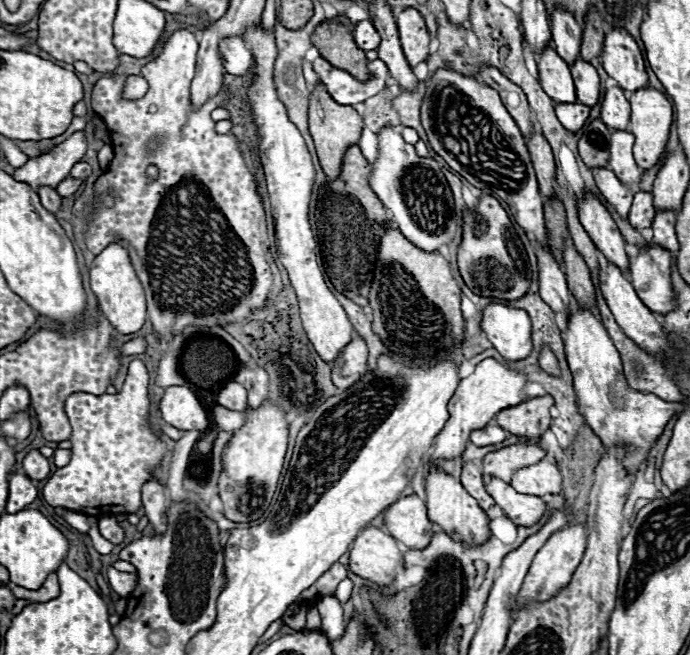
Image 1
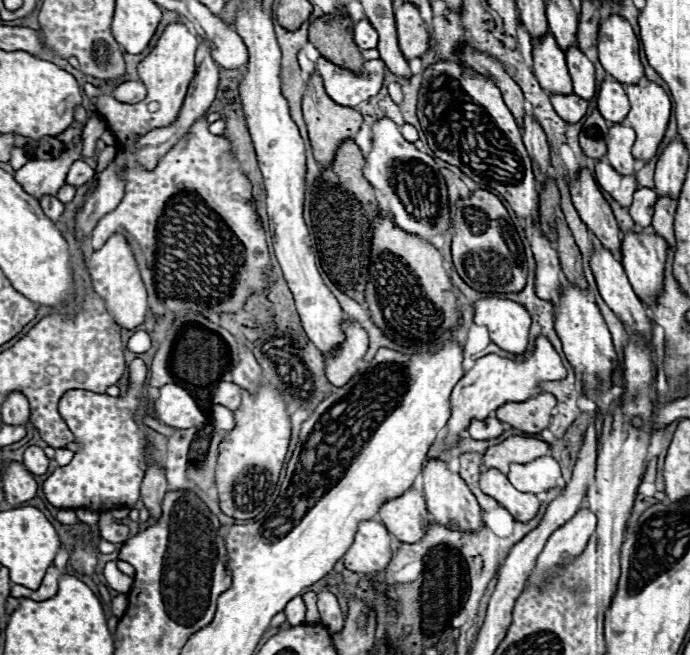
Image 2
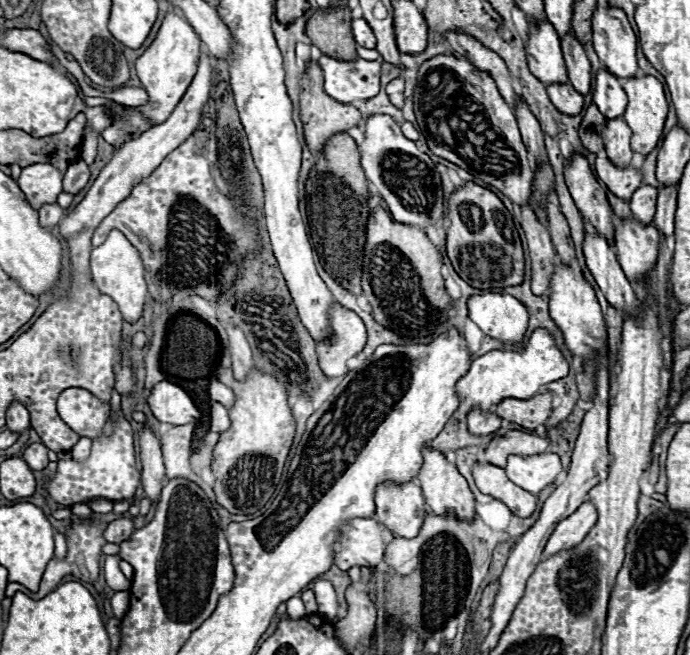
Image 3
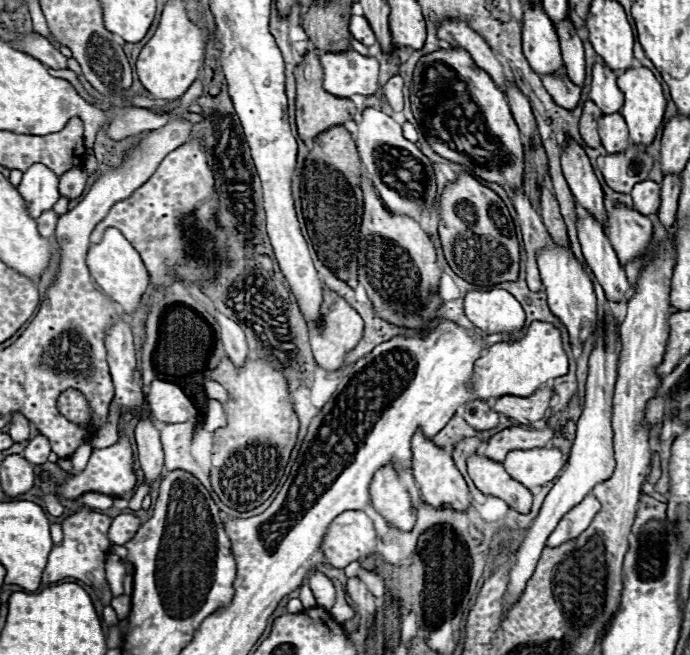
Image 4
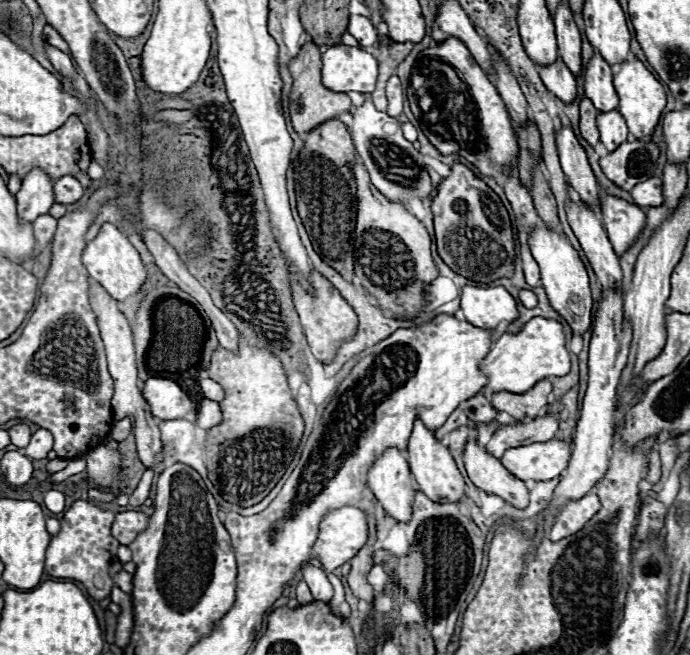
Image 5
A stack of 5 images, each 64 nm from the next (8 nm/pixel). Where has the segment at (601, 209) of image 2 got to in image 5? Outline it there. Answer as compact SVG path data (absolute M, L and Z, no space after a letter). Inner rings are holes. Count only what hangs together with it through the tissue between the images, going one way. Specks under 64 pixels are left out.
M562 128L560 134L556 134L556 146L558 146L562 170L570 182L570 186L578 192L578 196L584 204L588 204L592 210L598 212L600 210L598 182L588 164L586 152L578 144L578 138L574 136L572 128Z

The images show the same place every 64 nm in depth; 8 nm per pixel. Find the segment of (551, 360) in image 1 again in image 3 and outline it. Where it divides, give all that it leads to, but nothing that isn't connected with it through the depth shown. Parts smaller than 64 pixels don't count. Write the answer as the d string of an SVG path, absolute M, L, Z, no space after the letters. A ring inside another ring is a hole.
M536 328L526 346L516 350L492 350L472 362L466 376L462 376L456 384L460 406L454 414L454 420L464 420L472 408L490 412L496 404L500 404L506 398L528 400L538 394L542 384L560 380L564 376L568 376L568 362L556 348L554 338L544 328Z

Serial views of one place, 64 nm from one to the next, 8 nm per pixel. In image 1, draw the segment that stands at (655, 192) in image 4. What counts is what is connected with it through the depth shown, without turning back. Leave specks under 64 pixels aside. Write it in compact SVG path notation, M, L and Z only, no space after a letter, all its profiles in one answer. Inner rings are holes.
M636 192L634 194L634 204L630 208L630 224L640 232L644 228L652 226L652 220L656 216L656 210L652 206L652 194L648 192Z

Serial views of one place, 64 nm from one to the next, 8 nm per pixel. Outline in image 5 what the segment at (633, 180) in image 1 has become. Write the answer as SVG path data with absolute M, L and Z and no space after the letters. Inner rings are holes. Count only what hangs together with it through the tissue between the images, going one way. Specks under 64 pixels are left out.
M618 110L600 112L596 120L598 120L598 130L600 130L600 142L610 152L628 140L628 128L626 128L626 122Z

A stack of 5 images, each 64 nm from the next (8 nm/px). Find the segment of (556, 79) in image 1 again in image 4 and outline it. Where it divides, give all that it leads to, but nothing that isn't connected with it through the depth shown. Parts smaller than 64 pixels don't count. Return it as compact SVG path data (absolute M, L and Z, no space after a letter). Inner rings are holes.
M526 6L522 42L524 56L536 74L548 76L562 70L564 64L558 46L558 34L542 6Z

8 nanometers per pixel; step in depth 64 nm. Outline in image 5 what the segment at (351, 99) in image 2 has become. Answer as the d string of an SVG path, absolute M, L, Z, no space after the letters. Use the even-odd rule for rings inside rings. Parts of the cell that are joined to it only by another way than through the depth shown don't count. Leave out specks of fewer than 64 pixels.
M332 46L322 54L322 82L332 92L374 92L378 60L358 48Z

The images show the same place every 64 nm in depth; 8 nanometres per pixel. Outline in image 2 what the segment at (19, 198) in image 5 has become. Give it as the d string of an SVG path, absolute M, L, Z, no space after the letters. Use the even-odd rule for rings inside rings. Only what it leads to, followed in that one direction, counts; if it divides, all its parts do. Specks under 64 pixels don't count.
M76 136L60 154L60 158L30 160L14 174L14 178L22 184L22 188L28 194L34 194L36 198L42 198L42 194L56 194L60 186L66 184L66 174L70 166L76 160L80 160L80 156L82 156L82 136Z

